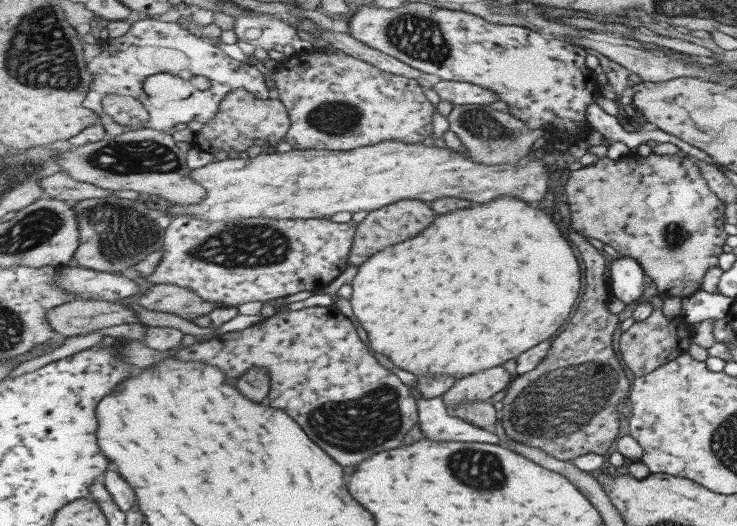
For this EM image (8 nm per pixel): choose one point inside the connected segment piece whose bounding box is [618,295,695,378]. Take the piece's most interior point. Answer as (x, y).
(647, 344)

